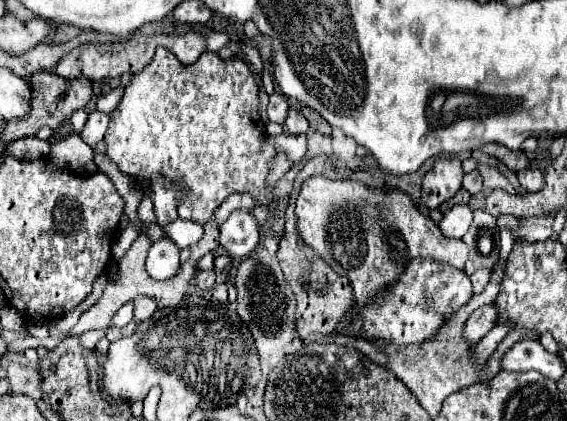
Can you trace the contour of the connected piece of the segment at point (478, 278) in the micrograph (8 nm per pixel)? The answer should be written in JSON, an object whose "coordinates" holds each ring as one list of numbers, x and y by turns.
{"coordinates":[[477,270,473,276,471,276,471,282,473,282,473,292,475,294,479,294,479,292,483,292,483,288,485,288,485,284,489,282,489,270]]}

